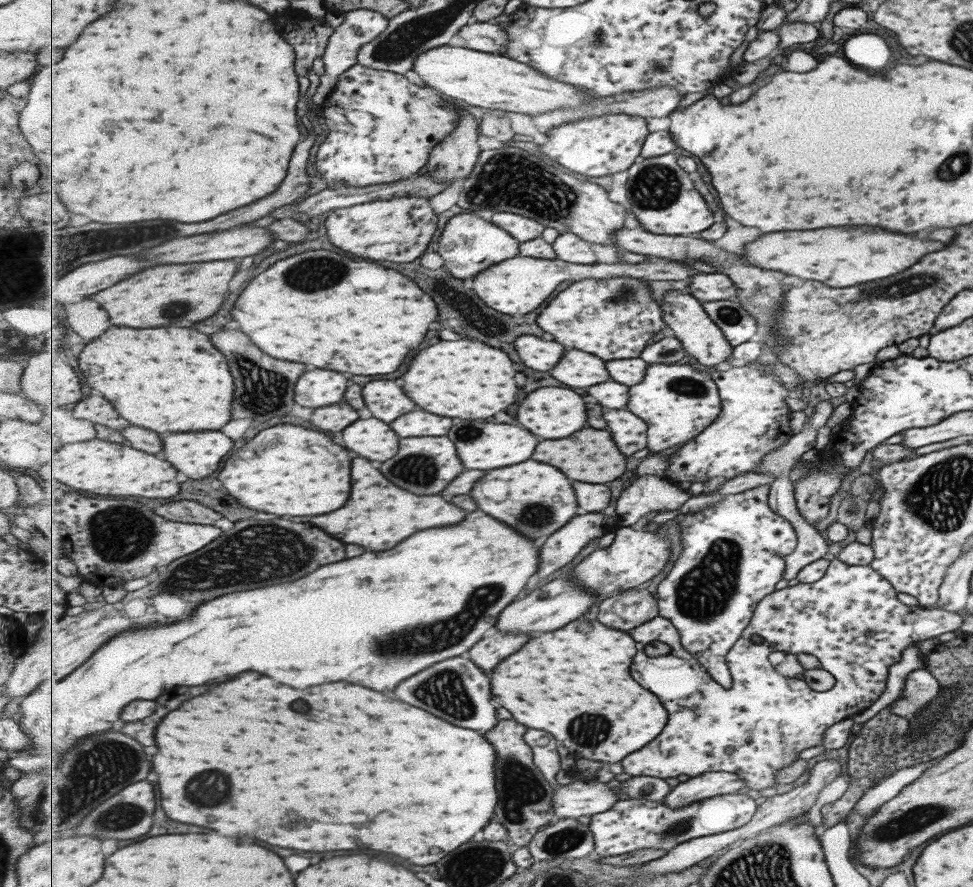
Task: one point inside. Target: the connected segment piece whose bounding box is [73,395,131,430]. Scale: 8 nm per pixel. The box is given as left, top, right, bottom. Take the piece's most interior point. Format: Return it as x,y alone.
95,408

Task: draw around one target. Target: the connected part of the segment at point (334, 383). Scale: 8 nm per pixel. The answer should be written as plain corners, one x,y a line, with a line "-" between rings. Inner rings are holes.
311,370
297,382
297,404
309,408
323,408
345,398
349,388
347,376
335,370

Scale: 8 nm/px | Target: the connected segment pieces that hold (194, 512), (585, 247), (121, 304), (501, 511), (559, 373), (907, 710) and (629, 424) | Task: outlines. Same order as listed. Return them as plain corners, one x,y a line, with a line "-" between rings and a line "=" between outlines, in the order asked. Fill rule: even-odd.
179,500
157,507
157,514
169,520
213,525
224,516
196,500
=
559,233
553,242
557,258
579,264
595,264
599,259
589,241
573,233
=
233,260
201,262
201,264
173,264
157,266
119,282
109,290
91,296
109,314
115,326
129,328
159,328
159,326
185,326
185,322
201,322
211,318
223,304
229,282
238,272
=
537,460
523,462
521,466
509,466
505,470
493,470
475,486
473,496
483,512
517,528
521,534
531,536
533,540
551,536
577,517
579,510
577,494
567,474
=
569,350
563,360
553,368
553,376
573,388
591,388
611,380
607,362
596,354
=
925,655
918,658
922,668
912,670
907,674
903,688
899,696
885,707
889,707
891,713
899,717
909,717
917,711
925,702
930,702
936,696
940,686
935,678
926,669
=
611,410
605,414
609,422
607,430
613,430
613,438
617,438
617,446
625,450
625,454
635,454
648,448
648,424
641,417
629,410

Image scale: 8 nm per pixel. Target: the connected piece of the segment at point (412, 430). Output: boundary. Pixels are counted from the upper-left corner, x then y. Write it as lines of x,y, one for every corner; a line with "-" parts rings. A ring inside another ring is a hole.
417,410
413,414
405,414
405,418
397,418
397,422
393,422
391,426
393,426
393,430
397,430
397,434
401,434
401,438
445,436
451,430
453,420

